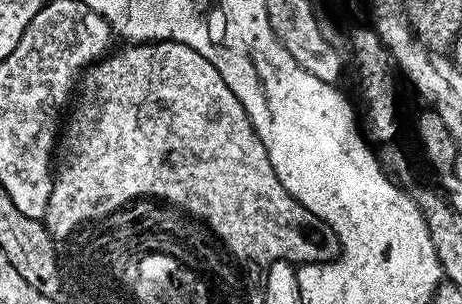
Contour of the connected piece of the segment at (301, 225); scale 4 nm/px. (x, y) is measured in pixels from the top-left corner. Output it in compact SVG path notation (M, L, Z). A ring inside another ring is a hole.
M145 42L127 44L124 47L124 50L116 49L108 53L106 58L100 58L98 62L87 67L77 83L69 113L65 118L65 125L61 130L61 137L57 142L57 165L53 170L51 195L45 216L41 219L50 234L67 234L67 230L71 230L71 226L75 226L79 218L91 218L91 214L103 214L103 210L111 210L111 206L119 206L119 202L123 202L123 198L131 198L131 194L167 194L167 198L175 198L175 202L187 202L191 210L199 210L199 214L203 214L203 218L211 222L211 233L227 238L227 242L231 242L231 250L235 250L235 254L239 254L239 258L247 262L247 270L251 270L251 274L259 274L259 270L269 269L274 262L310 264L333 262L340 257L341 247L337 232L333 232L333 228L325 224L325 220L309 212L309 208L305 208L305 204L298 202L285 188L285 184L277 180L277 172L273 172L269 152L265 144L261 144L241 100L233 96L221 72L217 72L217 68L213 68L213 64L209 64L209 60L201 56L201 52L189 48L189 44L180 42Z

